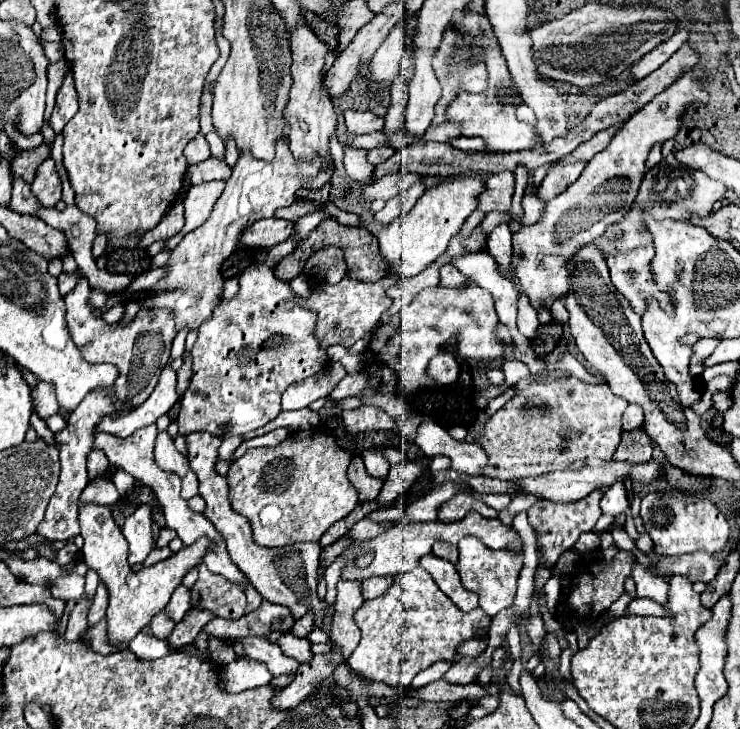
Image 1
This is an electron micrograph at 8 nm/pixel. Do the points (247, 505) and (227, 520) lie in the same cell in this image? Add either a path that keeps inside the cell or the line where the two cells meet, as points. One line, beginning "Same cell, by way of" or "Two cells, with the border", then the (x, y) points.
Two cells, with the border (226, 477), (228, 499), (232, 509), (237, 514), (242, 514), (245, 518), (249, 519), (255, 544), (260, 547), (269, 548), (284, 546)

